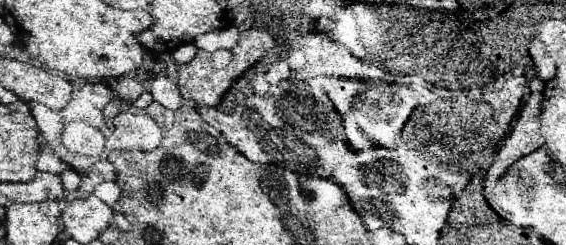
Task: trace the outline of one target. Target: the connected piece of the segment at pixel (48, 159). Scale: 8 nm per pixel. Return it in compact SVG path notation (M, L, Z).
M40 149L38 157L34 161L34 167L36 167L36 171L50 171L50 173L56 173L56 175L60 175L66 169L66 165L46 149Z

